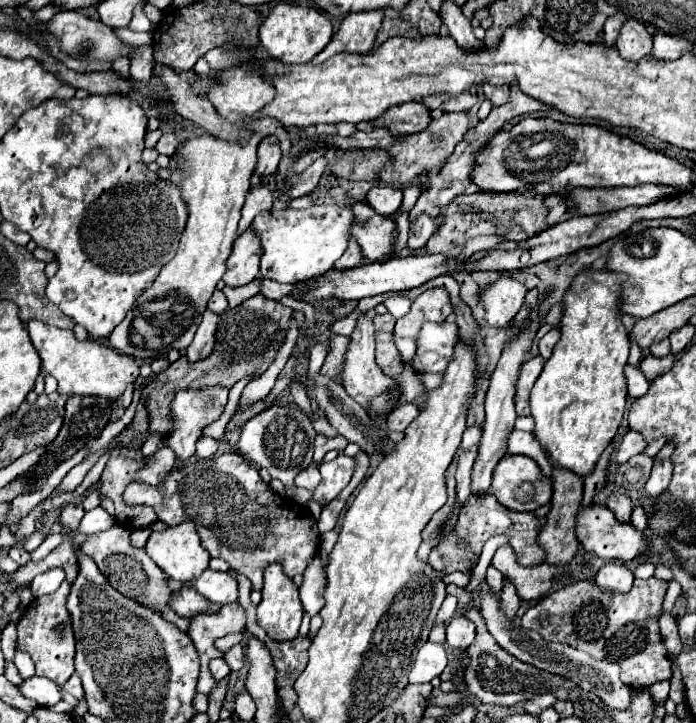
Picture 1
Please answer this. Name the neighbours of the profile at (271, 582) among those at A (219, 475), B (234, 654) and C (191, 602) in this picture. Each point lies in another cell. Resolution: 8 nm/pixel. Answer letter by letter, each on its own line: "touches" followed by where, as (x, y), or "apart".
A: touches (281, 567)
B: apart
C: apart

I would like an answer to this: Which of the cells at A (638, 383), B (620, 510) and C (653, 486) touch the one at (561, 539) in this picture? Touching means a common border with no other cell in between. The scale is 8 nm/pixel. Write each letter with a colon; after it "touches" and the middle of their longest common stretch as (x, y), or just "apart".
A: apart
B: apart
C: apart

